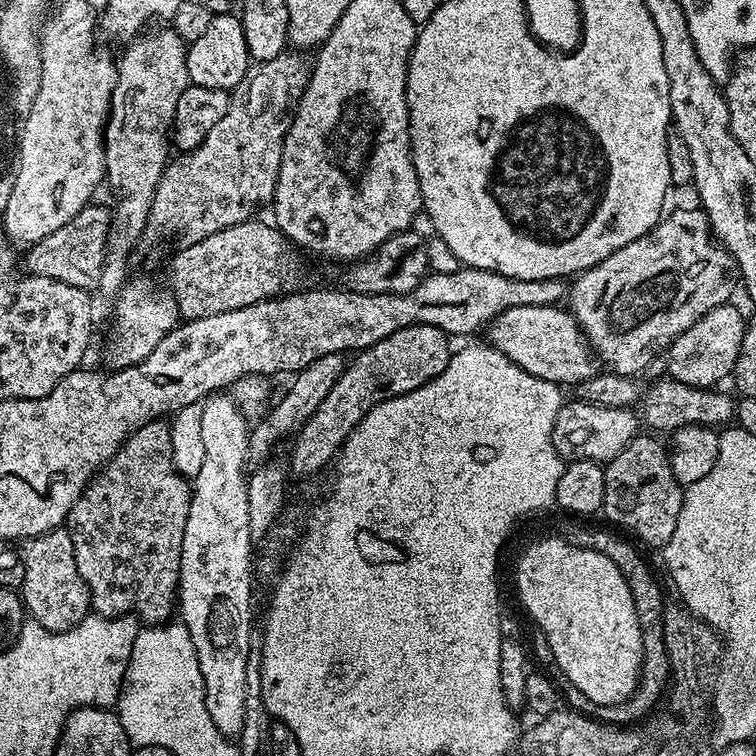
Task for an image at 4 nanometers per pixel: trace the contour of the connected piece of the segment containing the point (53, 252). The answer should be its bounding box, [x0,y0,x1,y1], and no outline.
[22,202,110,290]

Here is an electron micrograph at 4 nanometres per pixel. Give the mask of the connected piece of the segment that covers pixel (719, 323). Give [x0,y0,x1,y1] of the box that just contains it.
[666,303,745,389]

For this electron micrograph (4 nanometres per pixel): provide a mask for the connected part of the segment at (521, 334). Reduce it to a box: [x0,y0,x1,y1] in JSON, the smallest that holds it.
[486,304,598,386]

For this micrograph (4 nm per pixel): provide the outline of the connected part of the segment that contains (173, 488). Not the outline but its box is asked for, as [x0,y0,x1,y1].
[66,419,193,626]

